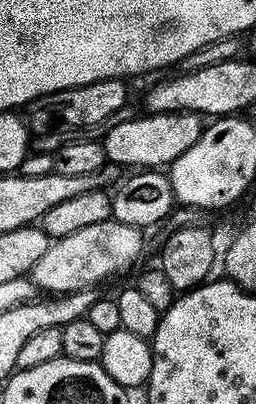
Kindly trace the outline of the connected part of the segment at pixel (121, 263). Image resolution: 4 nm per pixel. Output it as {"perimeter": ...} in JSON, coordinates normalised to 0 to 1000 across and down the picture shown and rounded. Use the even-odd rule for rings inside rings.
{"perimeter":[[[426,542],[277,574],[273,584],[211,592],[117,671],[117,696],[156,720],[223,733],[383,710],[418,688],[504,666],[547,639],[566,609],[559,579],[547,562]]]}

